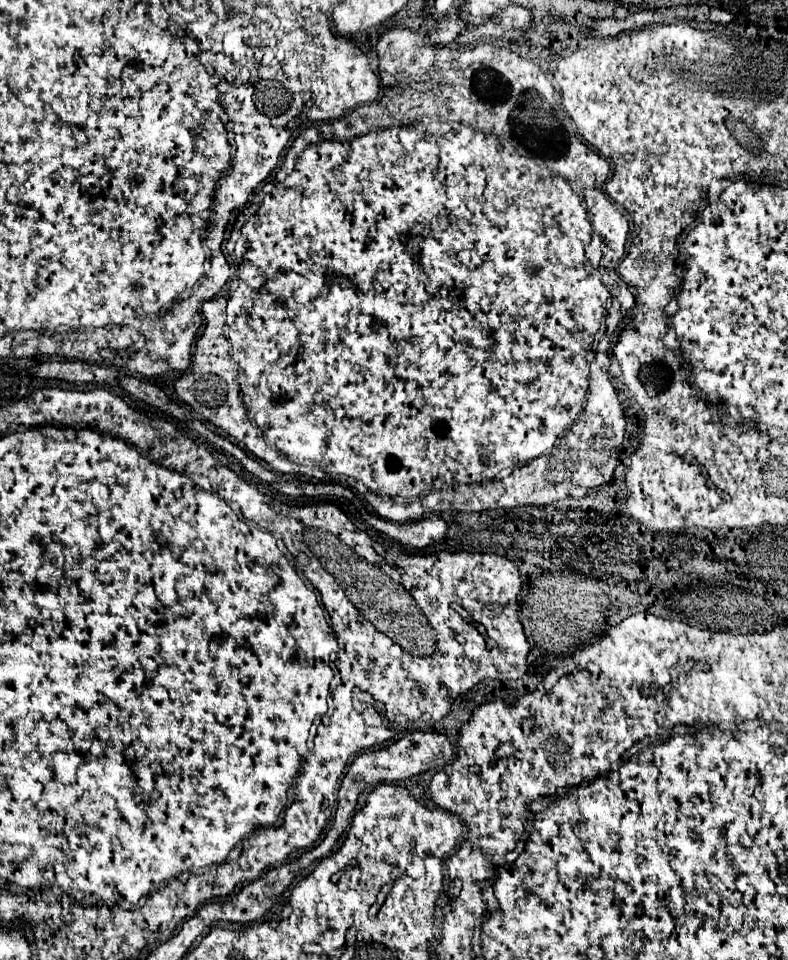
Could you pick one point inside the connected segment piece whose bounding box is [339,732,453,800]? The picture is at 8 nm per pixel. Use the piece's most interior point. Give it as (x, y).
(419, 751)

